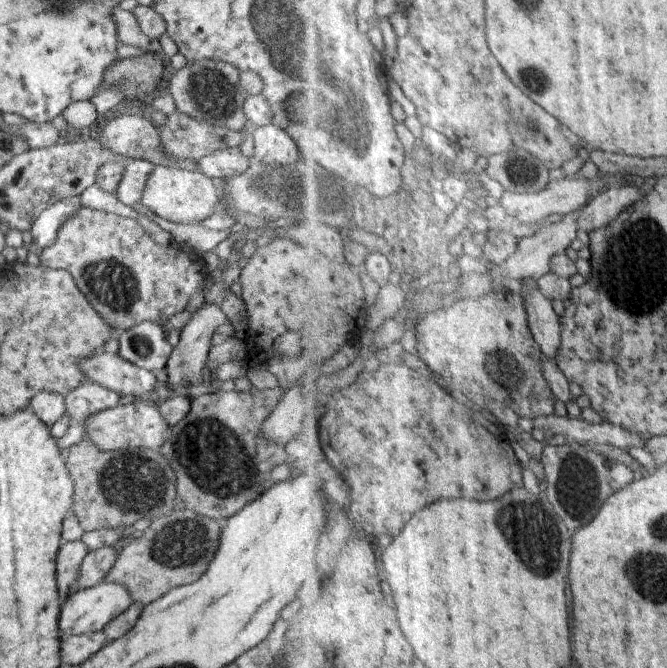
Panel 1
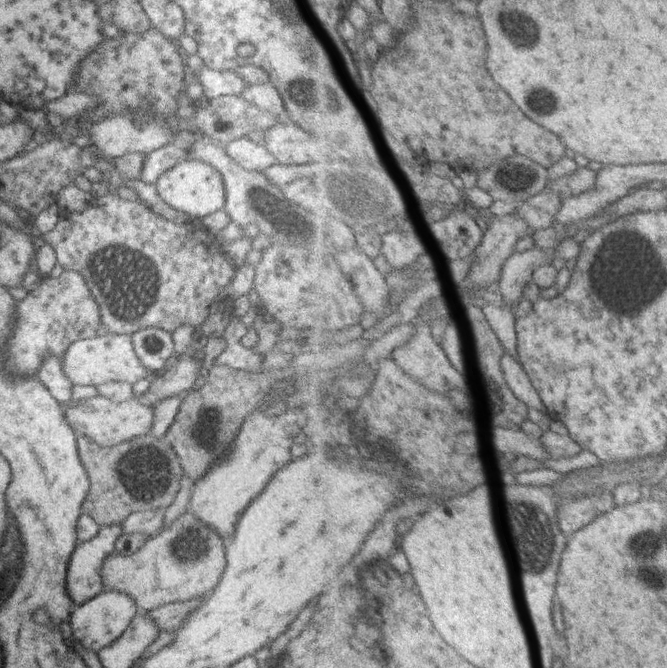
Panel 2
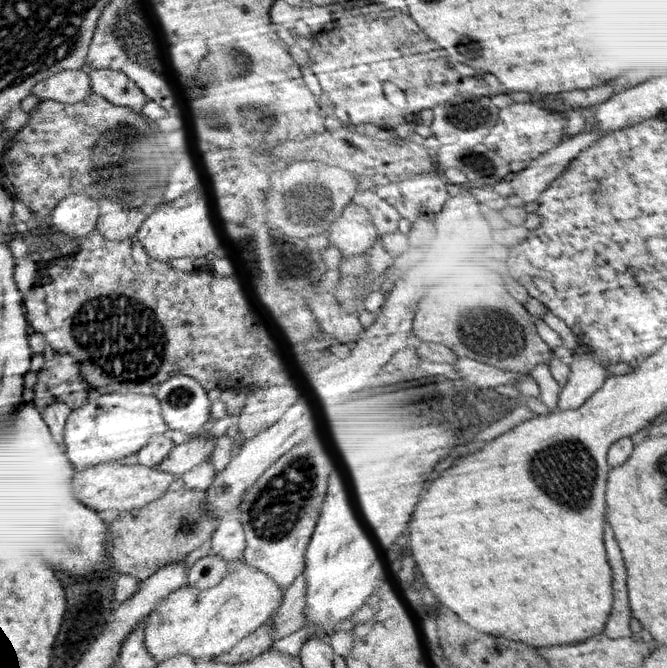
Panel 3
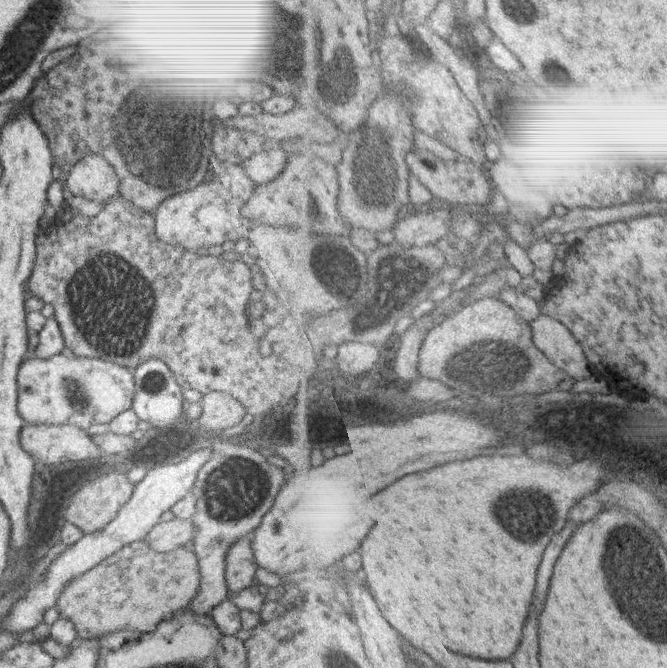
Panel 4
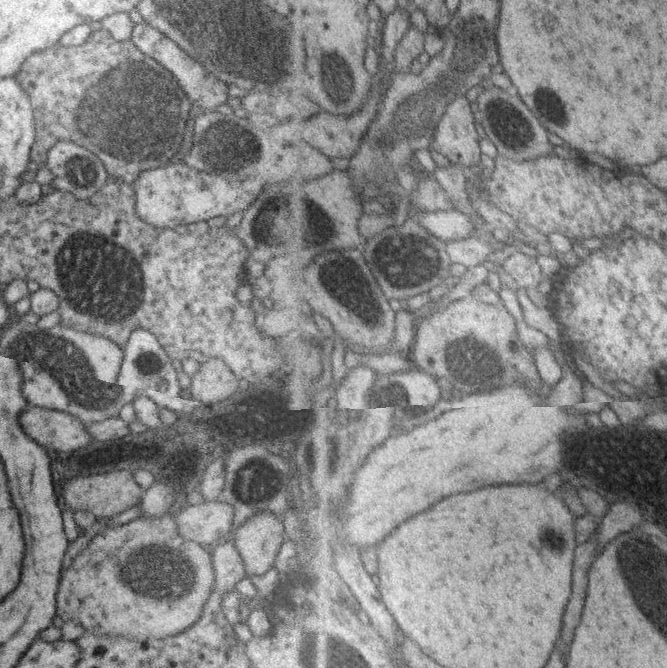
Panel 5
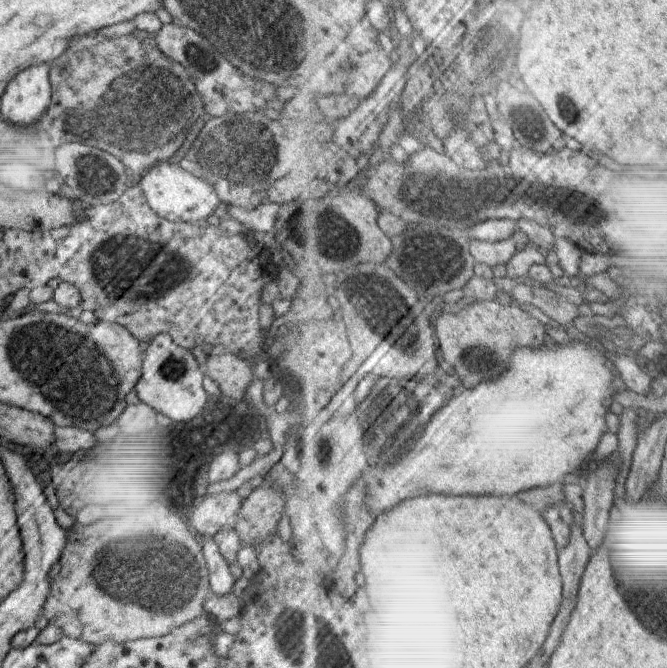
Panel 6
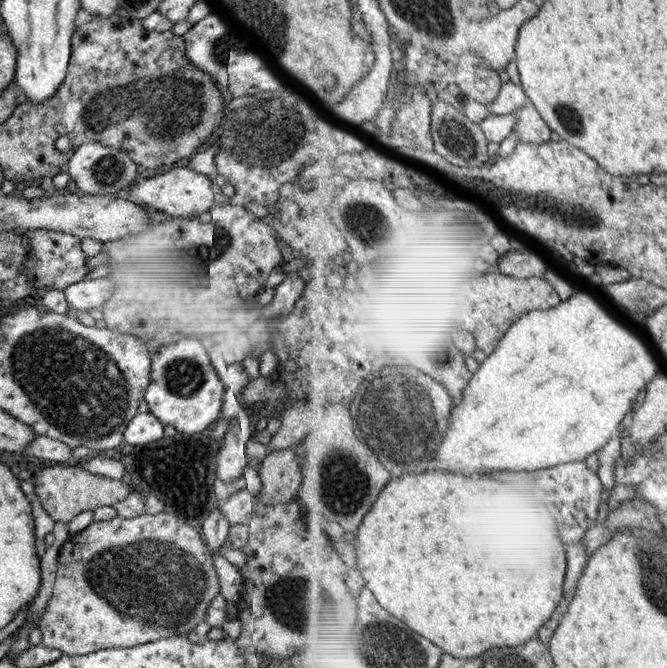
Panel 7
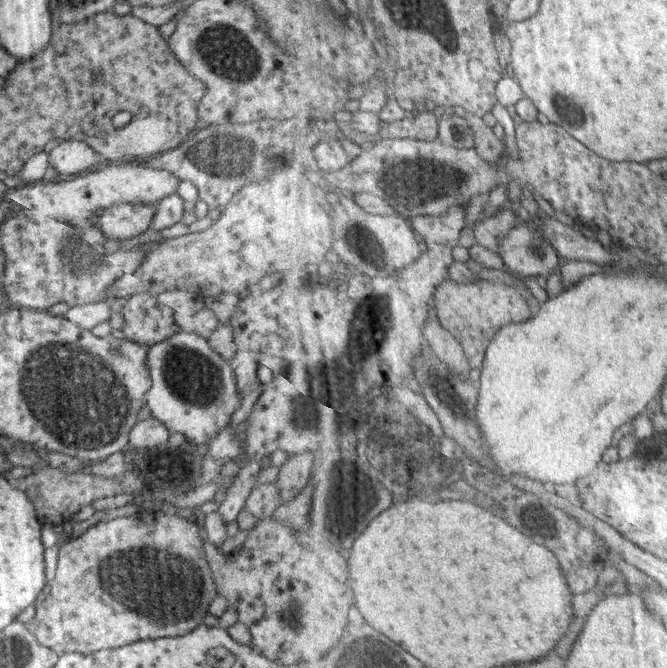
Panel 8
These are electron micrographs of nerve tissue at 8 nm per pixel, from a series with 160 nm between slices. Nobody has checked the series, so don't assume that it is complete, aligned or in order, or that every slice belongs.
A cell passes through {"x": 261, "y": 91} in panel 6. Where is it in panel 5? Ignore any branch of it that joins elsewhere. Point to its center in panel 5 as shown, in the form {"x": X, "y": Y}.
{"x": 208, "y": 93}

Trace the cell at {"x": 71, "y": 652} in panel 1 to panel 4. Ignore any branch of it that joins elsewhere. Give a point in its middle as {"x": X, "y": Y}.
{"x": 236, "y": 488}

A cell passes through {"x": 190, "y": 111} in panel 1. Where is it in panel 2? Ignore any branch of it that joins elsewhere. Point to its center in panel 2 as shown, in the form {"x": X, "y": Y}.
{"x": 215, "y": 84}

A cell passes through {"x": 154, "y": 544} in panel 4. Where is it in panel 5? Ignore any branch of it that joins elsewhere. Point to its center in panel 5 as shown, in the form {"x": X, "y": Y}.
{"x": 209, "y": 522}

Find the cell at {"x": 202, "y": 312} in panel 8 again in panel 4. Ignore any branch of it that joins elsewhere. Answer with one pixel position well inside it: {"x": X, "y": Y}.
{"x": 221, "y": 411}

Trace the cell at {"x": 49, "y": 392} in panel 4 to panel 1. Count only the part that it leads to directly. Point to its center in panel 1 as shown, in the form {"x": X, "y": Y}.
{"x": 111, "y": 371}

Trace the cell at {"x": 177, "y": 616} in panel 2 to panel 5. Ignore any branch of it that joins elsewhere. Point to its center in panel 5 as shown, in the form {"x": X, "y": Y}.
{"x": 257, "y": 539}

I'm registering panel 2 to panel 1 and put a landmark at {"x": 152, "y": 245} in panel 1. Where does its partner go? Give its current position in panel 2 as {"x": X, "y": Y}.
{"x": 161, "y": 239}

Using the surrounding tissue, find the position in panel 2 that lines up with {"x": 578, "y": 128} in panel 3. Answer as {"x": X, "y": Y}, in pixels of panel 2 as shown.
{"x": 630, "y": 203}

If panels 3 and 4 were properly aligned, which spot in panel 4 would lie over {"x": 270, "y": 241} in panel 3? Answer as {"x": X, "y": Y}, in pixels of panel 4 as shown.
{"x": 310, "y": 226}

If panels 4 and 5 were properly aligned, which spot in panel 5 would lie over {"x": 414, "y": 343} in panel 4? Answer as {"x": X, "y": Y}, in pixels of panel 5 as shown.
{"x": 416, "y": 334}

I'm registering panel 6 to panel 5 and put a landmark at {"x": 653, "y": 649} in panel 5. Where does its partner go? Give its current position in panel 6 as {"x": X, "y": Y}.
{"x": 641, "y": 648}

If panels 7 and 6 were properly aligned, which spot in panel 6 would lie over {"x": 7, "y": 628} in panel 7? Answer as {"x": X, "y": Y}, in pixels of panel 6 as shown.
{"x": 5, "y": 619}

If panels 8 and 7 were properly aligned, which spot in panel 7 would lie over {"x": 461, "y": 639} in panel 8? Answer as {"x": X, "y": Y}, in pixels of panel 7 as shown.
{"x": 465, "y": 616}

